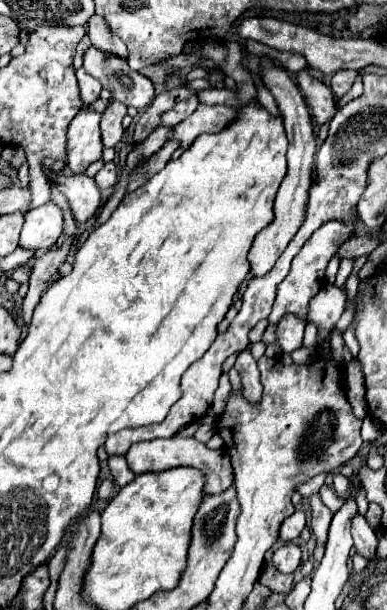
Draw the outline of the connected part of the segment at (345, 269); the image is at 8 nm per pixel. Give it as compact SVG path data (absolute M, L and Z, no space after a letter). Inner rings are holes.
M352 259L341 260L335 280L335 285L337 287L342 288L345 286L346 280L353 269L353 262Z

